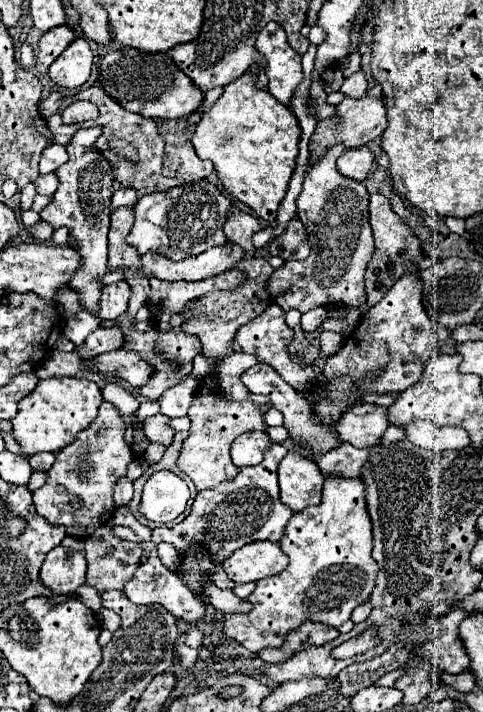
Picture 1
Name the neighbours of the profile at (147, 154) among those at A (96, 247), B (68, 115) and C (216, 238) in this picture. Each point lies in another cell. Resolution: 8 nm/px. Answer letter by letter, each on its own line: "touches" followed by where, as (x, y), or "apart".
A: touches (112, 170)
B: touches (75, 101)
C: touches (162, 191)

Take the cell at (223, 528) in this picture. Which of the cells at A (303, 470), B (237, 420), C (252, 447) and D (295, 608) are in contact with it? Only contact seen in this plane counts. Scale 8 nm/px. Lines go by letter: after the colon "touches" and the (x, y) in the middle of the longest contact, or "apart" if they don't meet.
A: touches (278, 486)
B: touches (220, 483)
C: touches (260, 462)
D: touches (285, 527)

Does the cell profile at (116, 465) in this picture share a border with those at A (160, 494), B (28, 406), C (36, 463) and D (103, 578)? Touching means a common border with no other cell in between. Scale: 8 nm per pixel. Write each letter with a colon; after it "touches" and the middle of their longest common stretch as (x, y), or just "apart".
A: apart
B: touches (82, 429)
C: touches (53, 463)
D: touches (95, 529)

